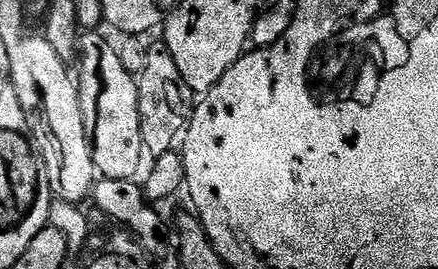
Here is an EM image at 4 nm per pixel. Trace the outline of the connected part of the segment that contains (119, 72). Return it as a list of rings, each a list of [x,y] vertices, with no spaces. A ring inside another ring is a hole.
[[[105,46],[98,52],[97,70],[101,73],[101,91],[97,94],[97,123],[91,126],[93,162],[102,179],[136,179],[141,170],[141,157],[147,154],[141,135],[138,79],[123,66],[114,47]]]

